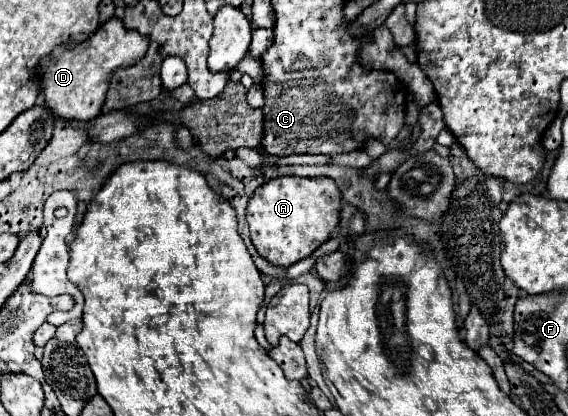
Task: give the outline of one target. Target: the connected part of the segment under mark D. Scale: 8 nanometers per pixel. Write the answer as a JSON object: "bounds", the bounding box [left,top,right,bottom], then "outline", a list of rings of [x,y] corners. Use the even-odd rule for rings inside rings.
{"bounds":[42,17,150,121],"outline":[[[110,17],[86,41],[76,45],[62,45],[50,59],[42,61],[42,95],[44,103],[64,119],[90,121],[100,115],[108,83],[116,69],[130,67],[146,55],[150,37],[136,29],[126,29],[118,17]]]}

